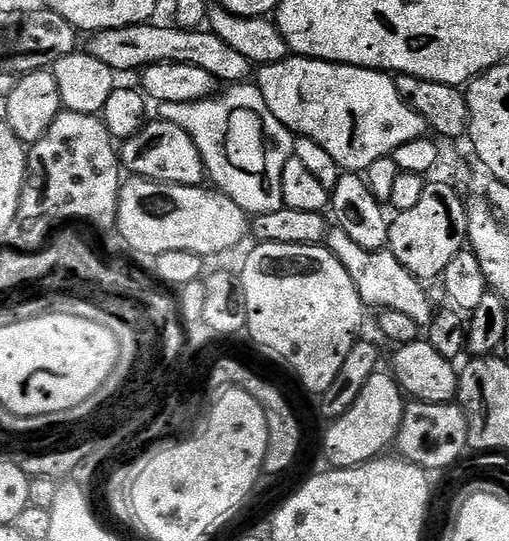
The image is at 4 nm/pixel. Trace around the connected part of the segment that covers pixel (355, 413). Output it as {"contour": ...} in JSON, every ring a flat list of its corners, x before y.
{"contour":[[377,371,366,379,362,395,354,399,354,407,346,411,337,421,331,422,324,433,324,457,333,469,353,469,367,461,374,461,385,452,384,449,396,440,396,432,404,418,406,397,396,382,395,376,388,371]]}

